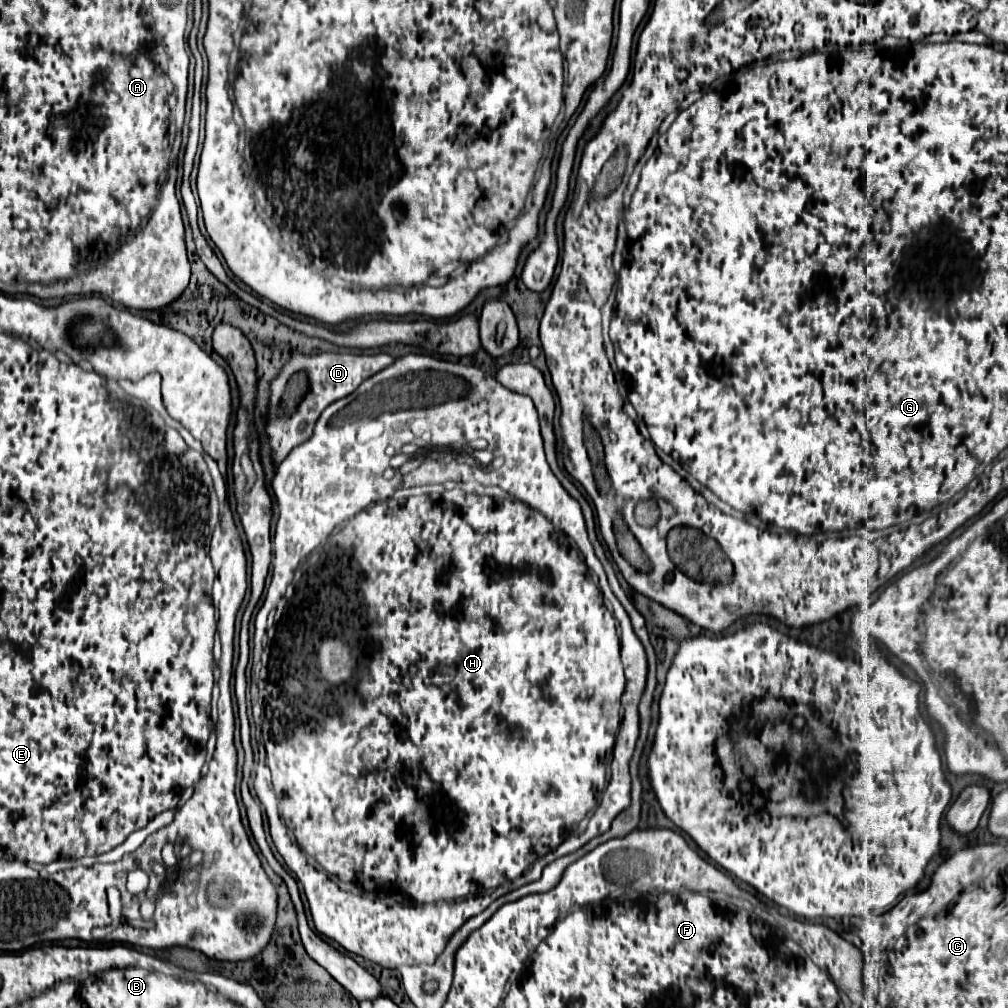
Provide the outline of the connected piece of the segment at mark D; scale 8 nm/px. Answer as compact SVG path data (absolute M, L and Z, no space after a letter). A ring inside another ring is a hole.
M321 353L321 355L311 355L311 357L295 355L287 365L284 365L281 373L271 383L270 387L268 413L271 413L271 417L269 417L269 423L267 423L267 433L269 433L269 439L271 439L275 465L279 465L295 445L299 445L299 443L303 443L303 441L307 441L311 437L313 425L315 425L315 421L319 419L321 411L327 405L331 405L333 401L337 401L341 397L347 397L369 375L375 375L377 371L385 369L387 365L391 365L393 361L395 359L385 355L385 353L379 353L379 355L373 355L373 357L351 355L351 353ZM297 371L305 371L309 375L309 391L305 393L305 399L301 399L301 403L291 413L282 415L280 407L282 396L286 391L290 378Z

